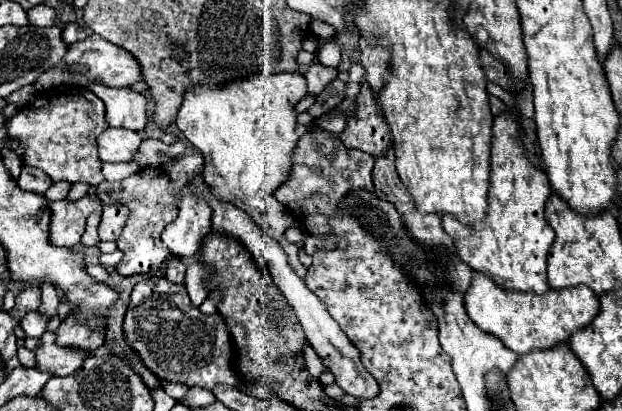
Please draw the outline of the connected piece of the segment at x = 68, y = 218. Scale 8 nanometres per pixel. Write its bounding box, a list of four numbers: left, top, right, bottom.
[50,187,104,247]

